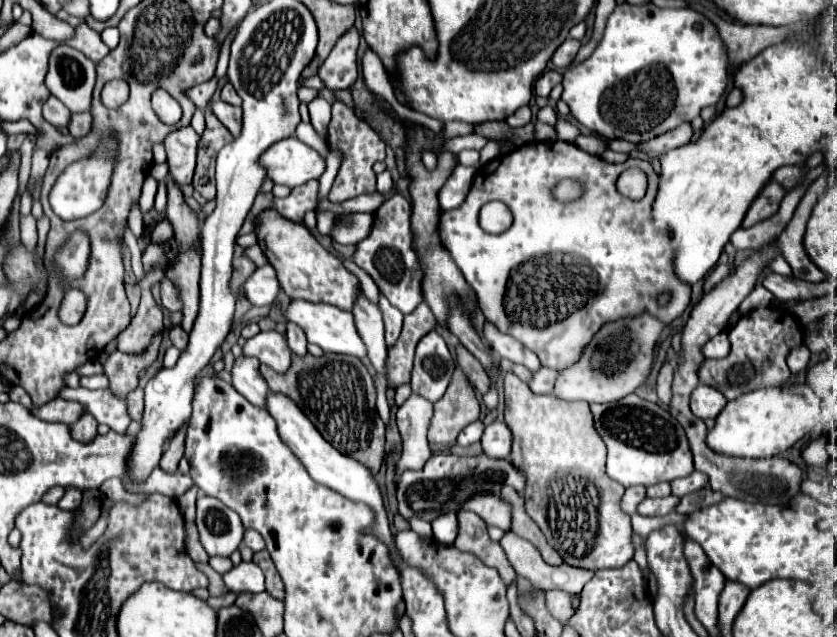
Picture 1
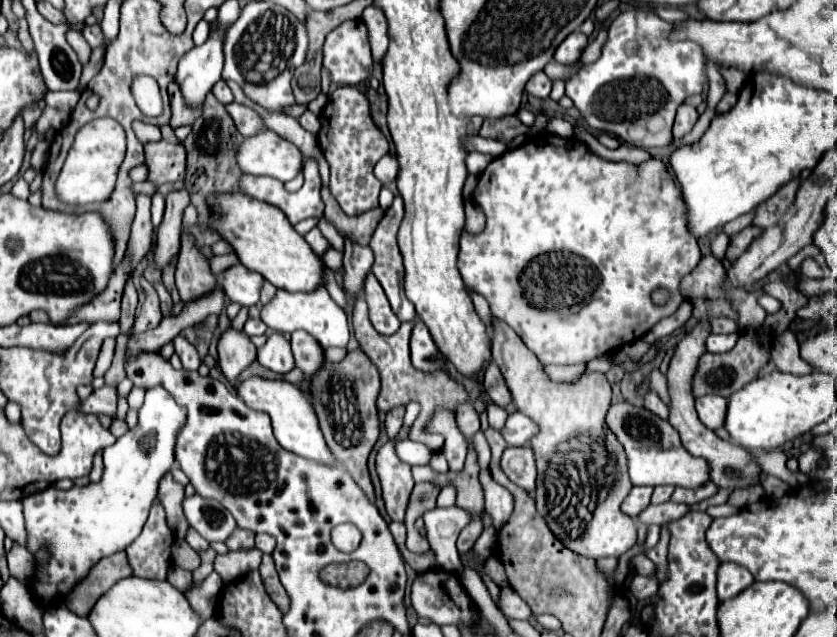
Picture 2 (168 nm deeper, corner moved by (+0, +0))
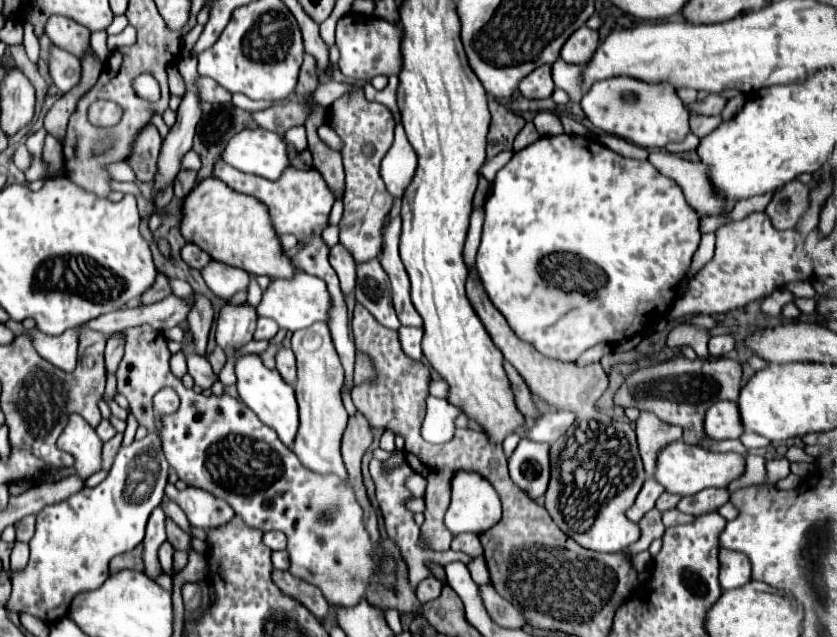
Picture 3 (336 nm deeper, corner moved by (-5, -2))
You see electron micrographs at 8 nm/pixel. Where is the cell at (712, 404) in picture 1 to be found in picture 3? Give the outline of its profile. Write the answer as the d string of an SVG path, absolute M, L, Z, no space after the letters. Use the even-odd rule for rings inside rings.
M718 401L706 413L706 435L710 439L738 439L744 433L738 405L734 401Z

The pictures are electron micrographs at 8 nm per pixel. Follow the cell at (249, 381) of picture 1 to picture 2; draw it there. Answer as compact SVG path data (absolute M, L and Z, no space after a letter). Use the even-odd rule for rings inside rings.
M229 329L219 339L219 367L233 387L239 387L239 375L255 361L255 345L245 333Z

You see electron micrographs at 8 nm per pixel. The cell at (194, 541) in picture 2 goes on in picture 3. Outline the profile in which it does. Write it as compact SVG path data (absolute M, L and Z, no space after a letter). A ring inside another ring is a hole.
M164 501L160 507L162 507L162 511L164 511L172 521L176 521L184 531L188 531L188 519L186 519L186 515L180 511L180 507L178 507L174 501Z

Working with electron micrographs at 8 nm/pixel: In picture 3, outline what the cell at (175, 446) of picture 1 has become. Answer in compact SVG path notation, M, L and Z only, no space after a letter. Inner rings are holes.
M190 551L190 557L188 557L188 565L174 577L174 591L172 593L180 593L180 587L186 583L186 581L204 581L208 575L208 569L206 569L206 557L196 553L196 551Z

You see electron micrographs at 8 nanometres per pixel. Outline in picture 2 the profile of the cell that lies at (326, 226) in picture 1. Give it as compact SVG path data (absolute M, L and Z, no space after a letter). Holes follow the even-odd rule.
M329 247L329 249L323 253L323 263L327 263L327 265L329 265L329 269L333 269L333 271L335 271L335 269L339 269L339 267L341 267L341 257L343 257L343 255L341 255L339 251L335 251L335 249L331 249L331 247Z

